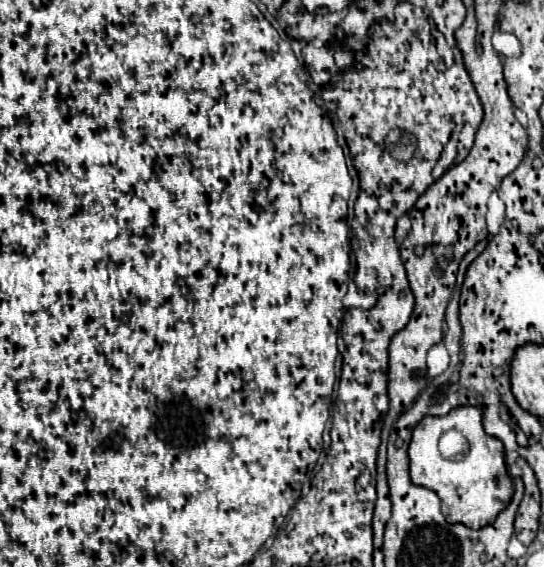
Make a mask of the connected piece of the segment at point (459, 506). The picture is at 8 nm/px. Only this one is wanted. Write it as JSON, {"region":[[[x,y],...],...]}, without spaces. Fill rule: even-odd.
{"region":[[[455,408],[453,412],[449,412],[447,416],[425,416],[417,428],[413,430],[413,440],[409,444],[409,460],[411,460],[411,480],[417,486],[425,486],[433,492],[437,492],[437,496],[441,498],[443,504],[443,512],[449,516],[449,522],[459,522],[465,524],[467,528],[483,528],[491,522],[495,522],[497,514],[507,506],[511,494],[513,494],[513,484],[511,478],[507,474],[507,466],[505,466],[505,454],[503,454],[503,444],[497,438],[489,438],[481,426],[481,408]],[[445,430],[459,430],[463,432],[463,436],[469,442],[469,454],[461,460],[461,462],[451,462],[441,458],[439,450],[437,450],[437,440]]]}

